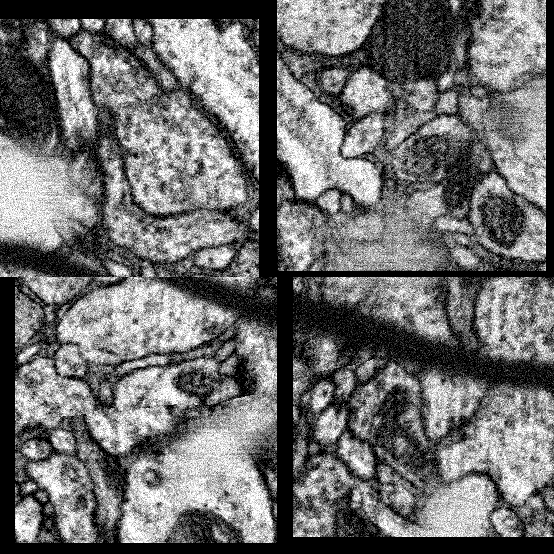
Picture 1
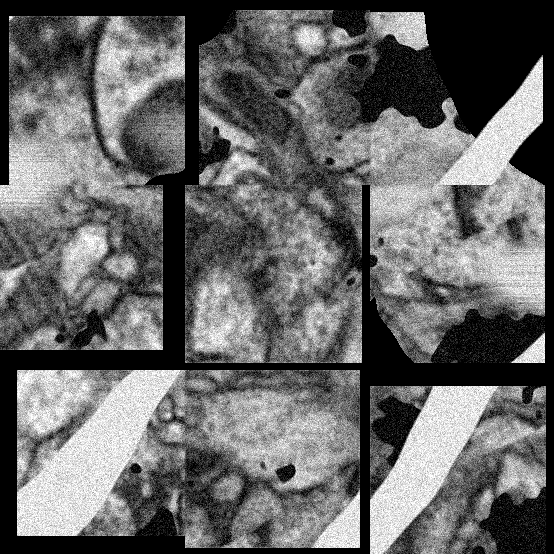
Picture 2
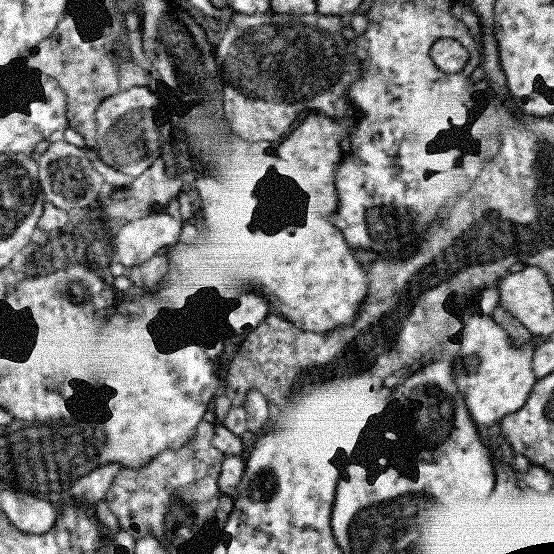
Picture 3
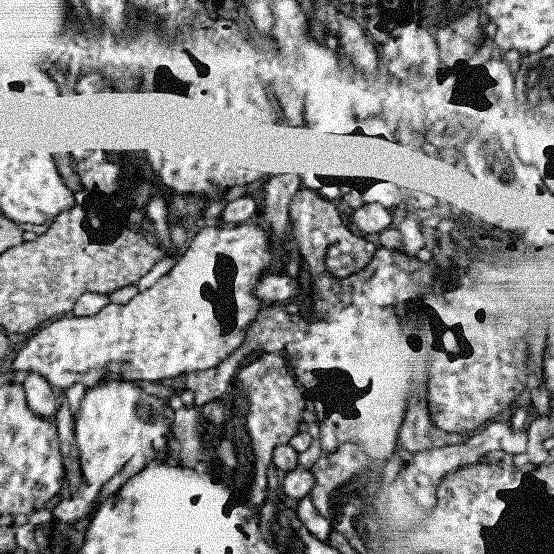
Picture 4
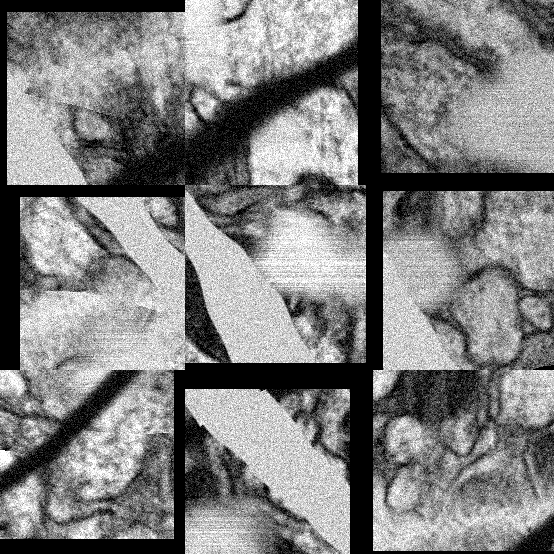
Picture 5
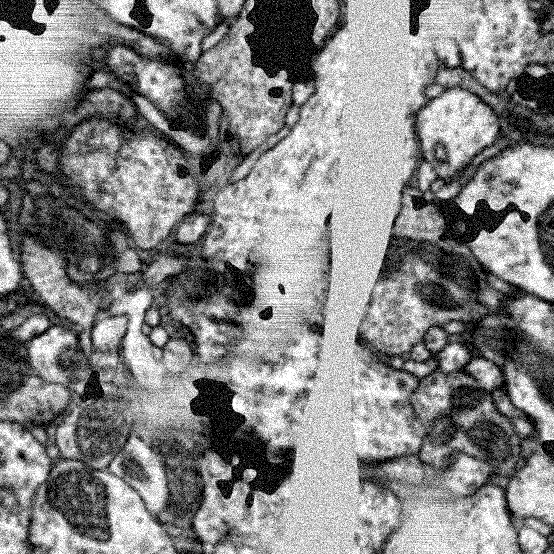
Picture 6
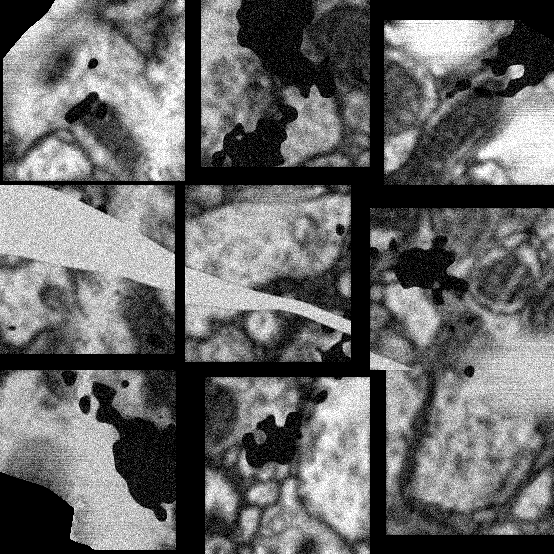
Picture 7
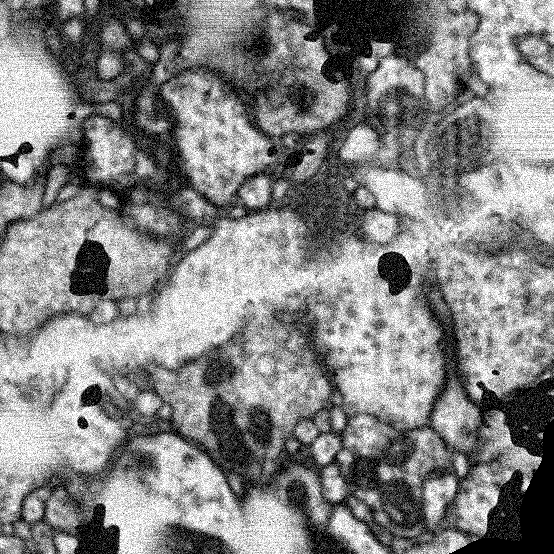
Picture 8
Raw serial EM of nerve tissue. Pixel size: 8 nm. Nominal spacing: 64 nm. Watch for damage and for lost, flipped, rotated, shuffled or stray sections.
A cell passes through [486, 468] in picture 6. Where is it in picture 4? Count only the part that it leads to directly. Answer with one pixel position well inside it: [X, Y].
[412, 496]

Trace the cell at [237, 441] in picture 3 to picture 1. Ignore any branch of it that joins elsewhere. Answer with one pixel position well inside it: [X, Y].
[328, 426]

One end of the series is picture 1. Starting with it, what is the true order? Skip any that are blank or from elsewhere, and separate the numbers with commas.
1, 5, 4, 6, 8, 2, 7, 3

